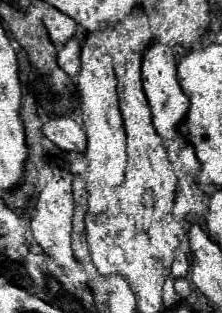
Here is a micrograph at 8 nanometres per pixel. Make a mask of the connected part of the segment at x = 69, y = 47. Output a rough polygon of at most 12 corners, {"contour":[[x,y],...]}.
{"contour":[[79,44],[55,46],[59,66],[69,76],[79,74]]}

